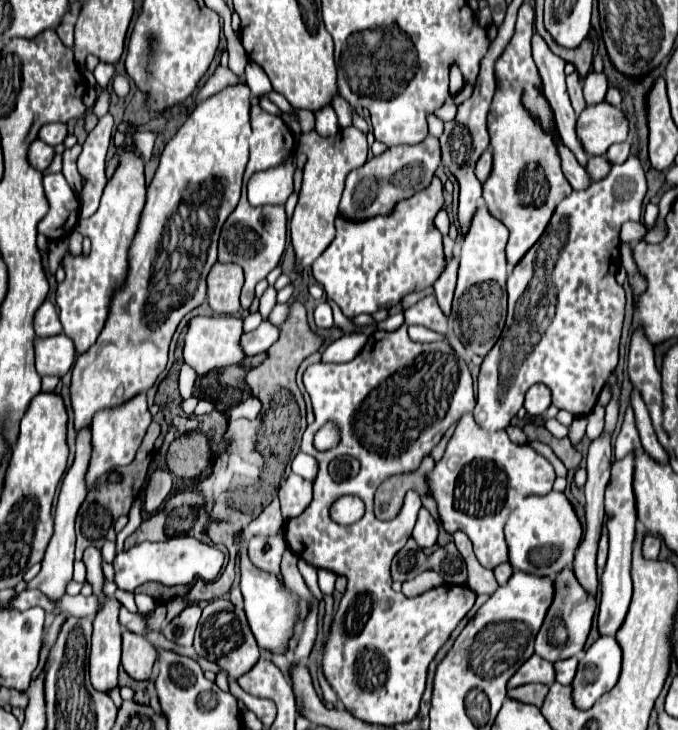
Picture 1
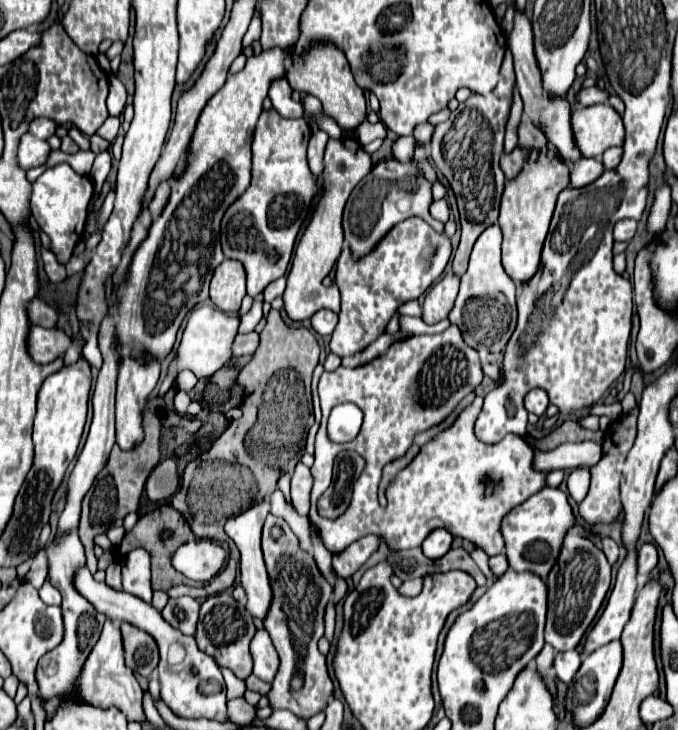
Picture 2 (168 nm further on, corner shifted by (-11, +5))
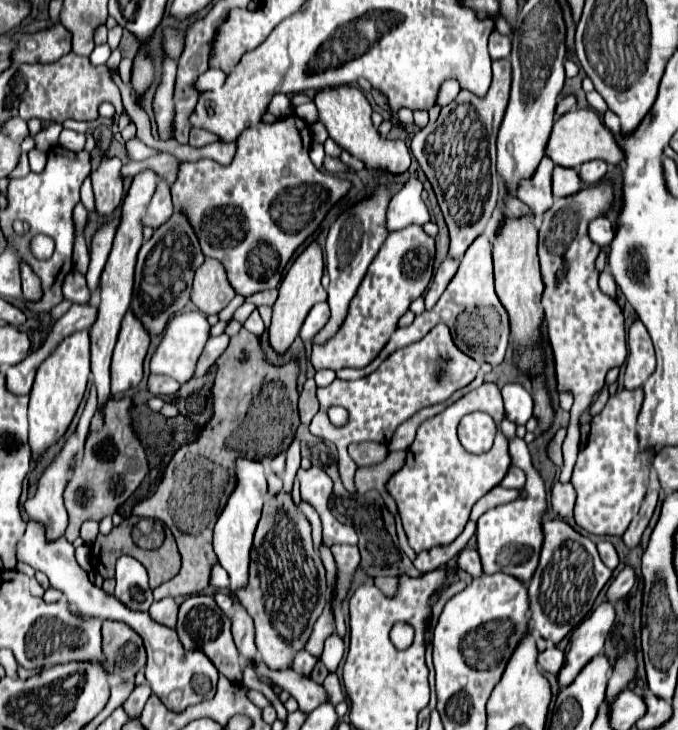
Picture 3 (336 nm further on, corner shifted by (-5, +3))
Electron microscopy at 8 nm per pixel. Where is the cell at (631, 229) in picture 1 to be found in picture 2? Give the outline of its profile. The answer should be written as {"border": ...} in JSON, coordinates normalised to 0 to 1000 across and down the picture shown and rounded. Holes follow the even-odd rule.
{"border":[[[916,300],[904,311],[904,327],[907,330],[931,330],[940,316],[940,303],[937,300]]]}

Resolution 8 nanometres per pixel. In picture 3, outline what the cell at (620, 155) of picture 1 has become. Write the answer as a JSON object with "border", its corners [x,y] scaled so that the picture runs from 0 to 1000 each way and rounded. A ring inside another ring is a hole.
{"border":[[[886,218],[869,221],[869,223],[863,223],[863,226],[854,229],[854,240],[857,240],[857,245],[860,245],[863,253],[881,251],[892,237],[895,237],[895,223],[886,221]]]}

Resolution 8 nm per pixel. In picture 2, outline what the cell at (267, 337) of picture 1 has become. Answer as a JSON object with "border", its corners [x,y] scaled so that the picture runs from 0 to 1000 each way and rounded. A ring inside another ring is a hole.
{"border":[[[364,456],[364,459],[350,459],[341,475],[344,489],[358,489],[370,486],[376,481],[376,473],[382,473],[382,459],[379,456]]]}

